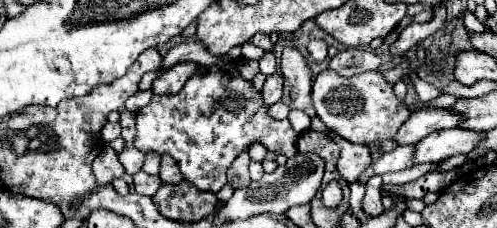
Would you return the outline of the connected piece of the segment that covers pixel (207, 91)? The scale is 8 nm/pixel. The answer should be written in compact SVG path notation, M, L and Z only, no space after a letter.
M211 69L207 73L195 73L189 77L185 87L177 95L153 95L153 99L135 113L137 119L137 137L135 137L135 147L143 153L155 151L159 155L171 155L183 177L193 183L195 187L203 191L213 191L217 193L225 183L227 183L227 169L235 161L235 157L243 151L247 151L253 143L261 143L267 151L281 153L285 157L295 157L297 155L297 133L291 127L287 119L277 121L269 117L265 101L261 101L261 91L253 87L251 81L243 77L231 77L219 69Z

